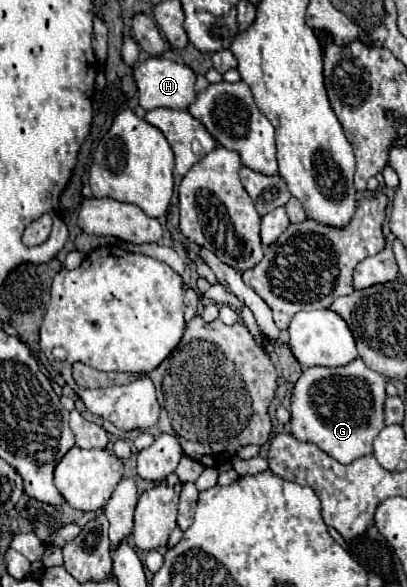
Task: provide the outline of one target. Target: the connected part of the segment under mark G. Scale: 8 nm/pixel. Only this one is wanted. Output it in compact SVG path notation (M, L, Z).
M360 357L344 367L308 367L292 389L292 435L316 443L340 463L352 463L372 453L372 441L382 431L386 377L372 371Z

